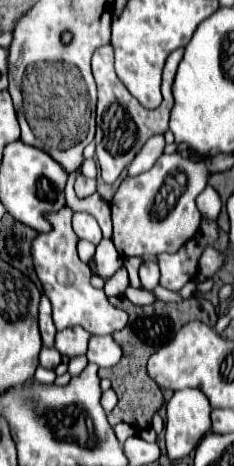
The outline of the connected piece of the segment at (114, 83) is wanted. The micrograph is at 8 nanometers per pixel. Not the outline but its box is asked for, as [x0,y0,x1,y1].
[93,44,183,184]

